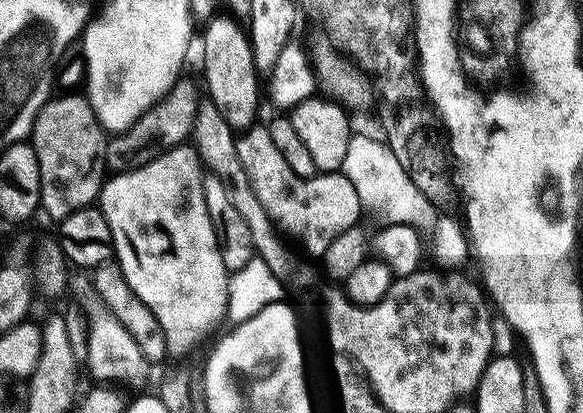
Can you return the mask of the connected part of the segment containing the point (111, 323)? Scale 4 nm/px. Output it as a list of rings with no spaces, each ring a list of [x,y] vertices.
[[[72,272],[69,277],[69,293],[70,289],[76,303],[83,308],[83,317],[87,320],[87,369],[96,377],[95,381],[116,383],[121,387],[129,385],[133,389],[141,388],[153,369],[152,362],[147,360],[133,335],[125,331],[117,315],[113,315],[113,311],[109,311],[109,307],[99,298],[94,280],[86,272]]]

